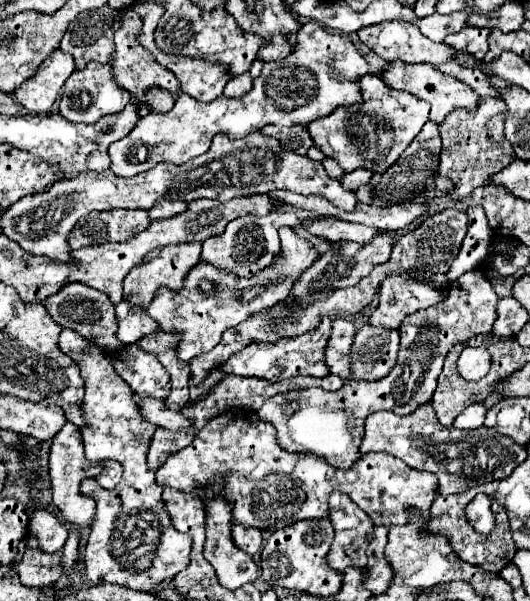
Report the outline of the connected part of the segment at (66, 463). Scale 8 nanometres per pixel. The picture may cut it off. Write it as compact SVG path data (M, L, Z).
M67 422L53 438L51 454L49 454L49 474L51 474L51 490L53 490L53 504L59 510L59 516L75 528L89 528L95 520L95 500L83 496L79 489L79 482L83 478L97 477L101 472L99 462L89 462L85 458L84 445L79 428Z

